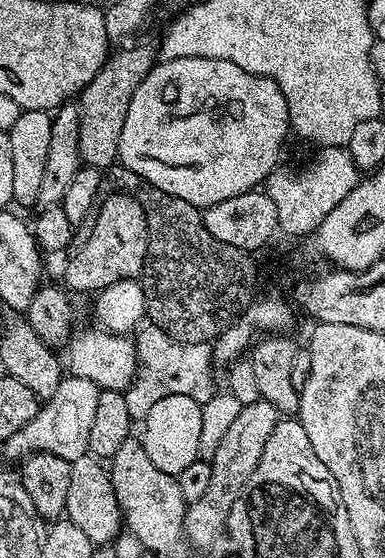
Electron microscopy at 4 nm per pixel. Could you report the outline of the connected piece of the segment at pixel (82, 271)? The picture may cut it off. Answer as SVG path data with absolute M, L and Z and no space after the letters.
M125 192L105 198L101 199L93 215L94 227L91 228L90 235L83 240L78 251L75 249L69 255L71 258L66 262L67 291L79 290L82 294L89 290L101 292L117 282L137 279L141 275L142 265L148 260L146 217L140 204Z

